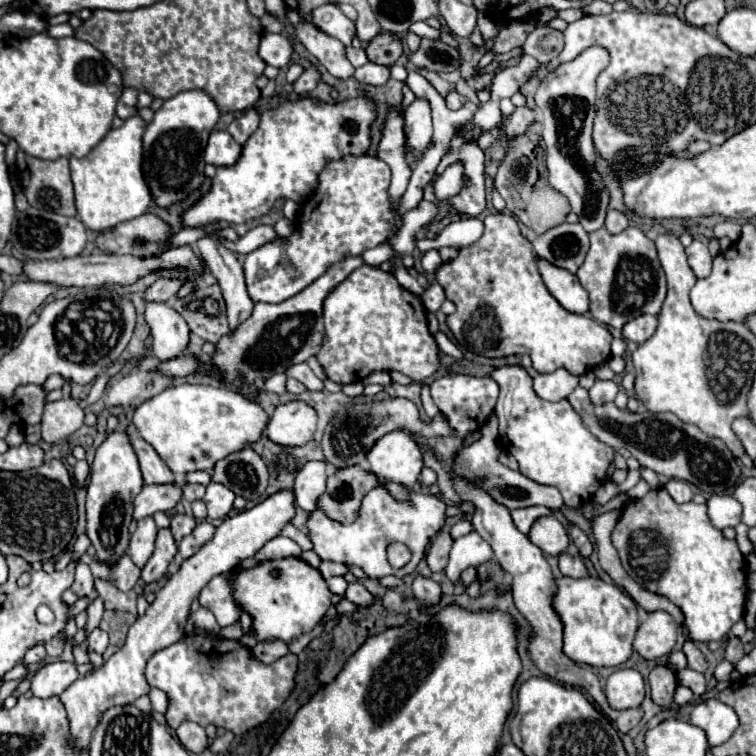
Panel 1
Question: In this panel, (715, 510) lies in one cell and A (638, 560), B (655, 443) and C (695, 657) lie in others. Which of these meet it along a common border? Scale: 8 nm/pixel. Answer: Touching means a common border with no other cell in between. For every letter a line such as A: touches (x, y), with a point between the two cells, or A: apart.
A: touches (710, 519)
B: touches (721, 494)
C: apart

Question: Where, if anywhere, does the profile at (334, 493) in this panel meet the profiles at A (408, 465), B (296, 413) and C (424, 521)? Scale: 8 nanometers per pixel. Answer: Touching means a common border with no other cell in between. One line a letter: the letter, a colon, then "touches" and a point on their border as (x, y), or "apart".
A: touches (371, 471)
B: apart
C: touches (357, 514)

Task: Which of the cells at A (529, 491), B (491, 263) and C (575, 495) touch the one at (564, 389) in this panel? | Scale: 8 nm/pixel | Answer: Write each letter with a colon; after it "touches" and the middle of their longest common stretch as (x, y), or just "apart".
A: apart
B: touches (557, 369)
C: touches (540, 397)

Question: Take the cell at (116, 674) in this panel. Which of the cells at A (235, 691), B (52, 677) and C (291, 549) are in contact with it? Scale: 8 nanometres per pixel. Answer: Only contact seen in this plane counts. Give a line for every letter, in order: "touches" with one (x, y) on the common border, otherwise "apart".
A: touches (152, 655)
B: touches (67, 687)
C: touches (259, 549)

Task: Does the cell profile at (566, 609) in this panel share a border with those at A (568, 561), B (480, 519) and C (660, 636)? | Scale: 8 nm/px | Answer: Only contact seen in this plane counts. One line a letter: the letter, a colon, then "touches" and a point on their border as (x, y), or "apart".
A: touches (574, 577)
B: touches (563, 627)
C: touches (635, 636)

